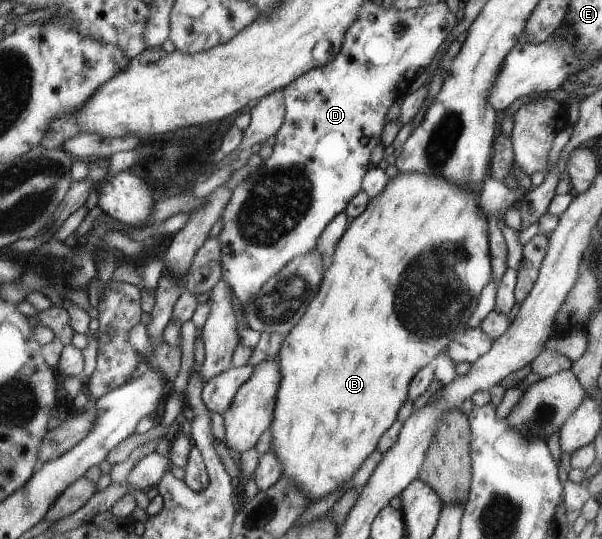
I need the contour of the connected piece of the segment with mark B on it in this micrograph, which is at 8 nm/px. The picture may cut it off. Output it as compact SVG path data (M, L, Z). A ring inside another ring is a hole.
M405 171L398 172L394 177L388 178L382 191L369 198L366 209L349 220L346 231L336 242L331 261L324 268L322 279L319 281L318 293L308 302L308 315L296 323L296 327L283 337L279 353L275 359L279 361L281 381L276 395L271 429L271 449L279 464L282 474L294 479L296 487L307 495L307 506L314 503L326 493L334 491L340 483L358 469L358 465L374 451L378 438L392 425L396 419L399 407L407 399L407 387L411 379L428 362L432 361L442 350L447 347L456 331L460 331L476 307L476 297L482 287L490 279L490 255L488 255L488 227L486 219L479 208L480 191L482 187L471 188L449 182L443 175L434 172Z

